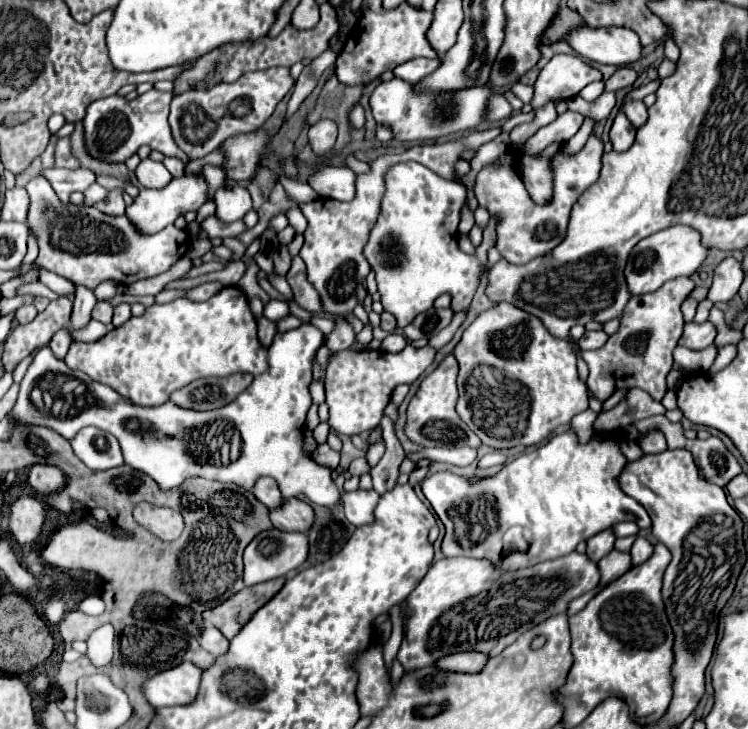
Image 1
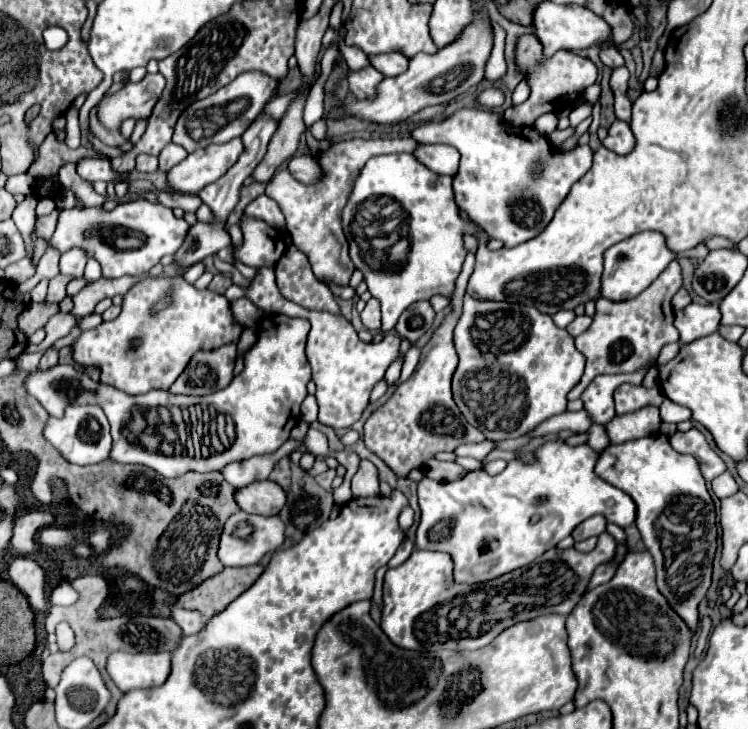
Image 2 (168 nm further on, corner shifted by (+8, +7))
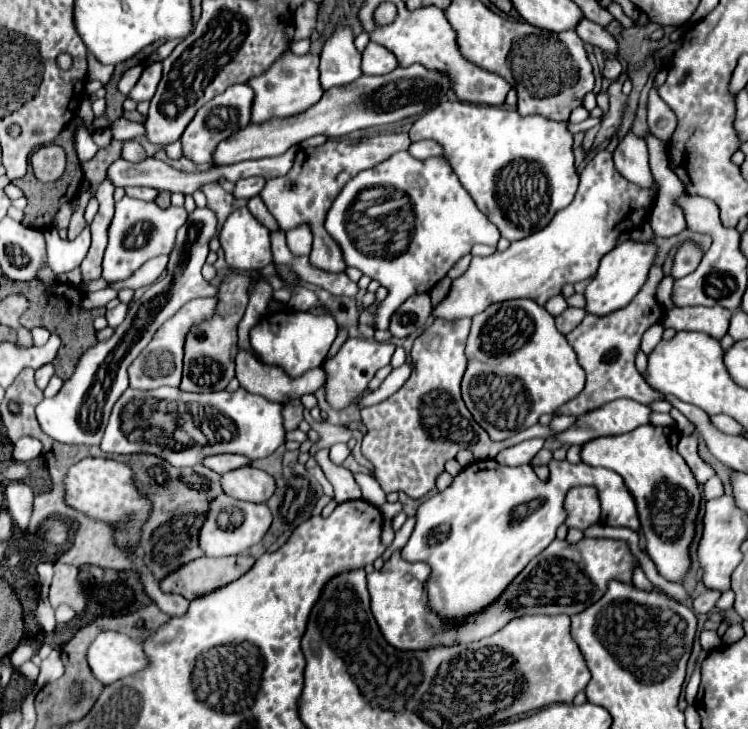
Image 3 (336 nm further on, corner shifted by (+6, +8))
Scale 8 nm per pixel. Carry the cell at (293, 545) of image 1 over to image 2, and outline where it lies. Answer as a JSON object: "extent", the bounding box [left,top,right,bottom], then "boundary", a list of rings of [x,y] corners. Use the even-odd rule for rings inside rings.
{"extent":[218,510,284,566],"boundary":[[[236,510],[224,524],[218,544],[218,558],[224,566],[252,566],[258,564],[264,554],[278,550],[284,544],[284,522],[278,516],[258,516],[244,510]]]}

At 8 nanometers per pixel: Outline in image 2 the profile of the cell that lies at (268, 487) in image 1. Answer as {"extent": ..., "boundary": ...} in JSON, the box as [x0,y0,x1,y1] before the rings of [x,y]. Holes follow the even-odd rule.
{"extent":[220,439,303,488],"boundary":[[[293,439],[287,440],[274,454],[266,454],[266,456],[252,456],[248,460],[240,460],[240,462],[230,462],[226,464],[220,474],[226,478],[226,482],[230,482],[234,488],[242,488],[246,484],[252,484],[256,480],[266,480],[272,472],[272,468],[276,466],[281,458],[288,456],[303,444],[303,441]]]}

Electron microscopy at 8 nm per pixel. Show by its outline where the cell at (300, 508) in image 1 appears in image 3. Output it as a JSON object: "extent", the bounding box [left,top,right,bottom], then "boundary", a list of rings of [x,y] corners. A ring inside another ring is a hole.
{"extent":[222,467,276,503],"boundary":[[[242,467],[222,475],[222,489],[226,495],[250,501],[250,503],[266,503],[270,495],[276,491],[276,481],[266,471],[256,467]]]}

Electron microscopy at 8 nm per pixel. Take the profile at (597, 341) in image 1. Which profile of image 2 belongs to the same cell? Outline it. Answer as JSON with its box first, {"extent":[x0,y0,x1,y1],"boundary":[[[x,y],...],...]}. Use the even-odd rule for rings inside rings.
{"extent":[566,314,592,336],"boundary":[[[582,314],[582,316],[576,316],[576,318],[566,326],[566,332],[568,332],[570,336],[578,336],[580,332],[586,332],[590,324],[592,324],[592,318],[586,316],[586,314]]]}

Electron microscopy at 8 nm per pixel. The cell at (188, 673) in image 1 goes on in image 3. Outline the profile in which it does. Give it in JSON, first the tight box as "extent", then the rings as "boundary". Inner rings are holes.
{"extent":[88,631,148,685],"boundary":[[[102,631],[88,649],[88,663],[94,677],[110,685],[146,669],[148,659],[140,641],[116,631]]]}

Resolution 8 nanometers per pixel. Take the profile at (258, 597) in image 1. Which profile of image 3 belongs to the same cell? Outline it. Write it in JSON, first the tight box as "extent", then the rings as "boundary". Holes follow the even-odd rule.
{"extent":[162,555,256,599],"boundary":[[[238,555],[238,557],[200,557],[184,567],[180,567],[174,575],[166,577],[162,581],[162,591],[176,593],[186,599],[198,599],[202,595],[208,595],[210,591],[216,591],[218,587],[224,587],[226,583],[232,583],[234,579],[240,579],[250,571],[250,567],[256,563],[250,555]]]}

